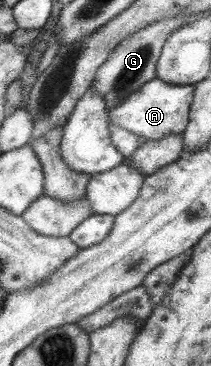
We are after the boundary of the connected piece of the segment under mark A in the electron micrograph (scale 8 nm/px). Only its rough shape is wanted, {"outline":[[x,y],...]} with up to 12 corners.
{"outline":[[153,77],[108,112],[146,141],[181,135],[194,85]]}

